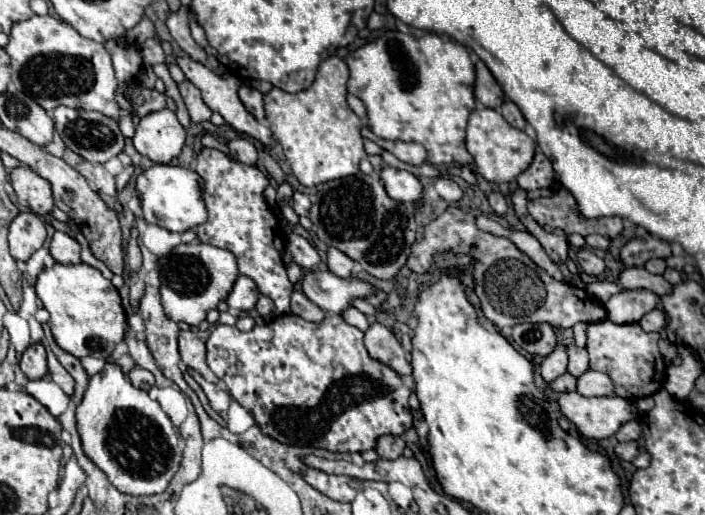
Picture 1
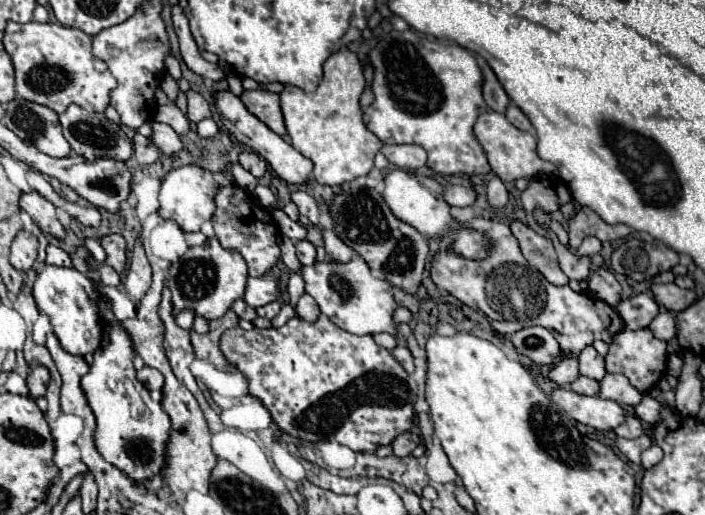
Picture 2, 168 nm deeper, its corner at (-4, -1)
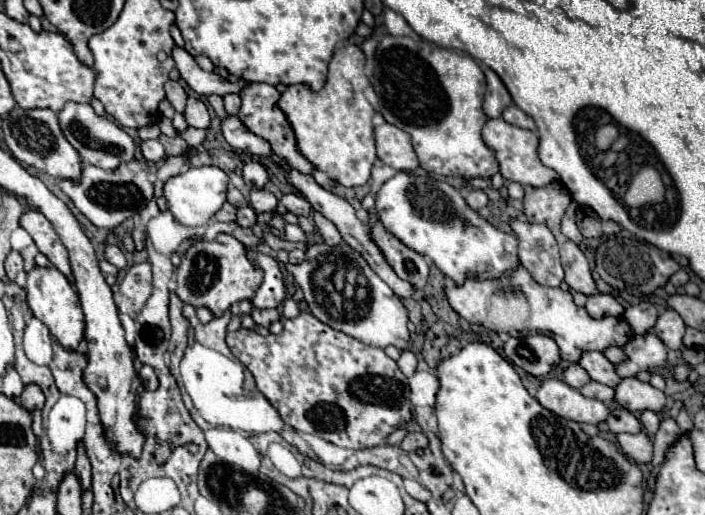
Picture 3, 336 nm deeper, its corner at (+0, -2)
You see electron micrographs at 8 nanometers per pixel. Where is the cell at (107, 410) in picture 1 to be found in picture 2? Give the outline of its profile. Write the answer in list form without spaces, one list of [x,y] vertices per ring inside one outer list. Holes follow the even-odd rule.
[[[105,294],[99,296],[99,314],[103,320],[103,340],[93,352],[93,364],[81,378],[81,386],[87,394],[89,406],[97,418],[95,446],[101,456],[131,476],[135,482],[153,478],[165,464],[165,442],[169,438],[169,416],[159,402],[153,402],[149,390],[135,378],[133,360],[137,356],[133,342],[121,322],[113,316],[111,302]],[[125,378],[133,384],[135,394],[131,396],[125,386]]]

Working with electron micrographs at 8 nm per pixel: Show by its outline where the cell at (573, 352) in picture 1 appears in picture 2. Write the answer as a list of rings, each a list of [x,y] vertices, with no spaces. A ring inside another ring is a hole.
[[[587,346],[579,354],[579,372],[581,372],[581,376],[593,378],[593,380],[601,380],[607,374],[605,372],[605,358],[599,356],[593,346]]]

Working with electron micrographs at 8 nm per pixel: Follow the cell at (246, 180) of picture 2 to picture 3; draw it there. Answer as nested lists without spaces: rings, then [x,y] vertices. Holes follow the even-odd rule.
[[[251,189],[251,207],[255,209],[255,213],[265,213],[265,211],[273,211],[277,207],[277,199],[273,193],[265,191],[265,189]]]

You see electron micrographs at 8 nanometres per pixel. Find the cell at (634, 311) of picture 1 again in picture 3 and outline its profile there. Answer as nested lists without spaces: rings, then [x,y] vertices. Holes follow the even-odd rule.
[[[641,301],[637,305],[627,307],[623,317],[629,323],[633,335],[643,335],[643,333],[647,333],[655,325],[655,321],[657,321],[657,309],[649,301]]]

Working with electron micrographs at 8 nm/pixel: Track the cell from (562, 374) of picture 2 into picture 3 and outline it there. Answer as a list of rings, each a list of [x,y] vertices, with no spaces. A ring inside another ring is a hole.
[[[573,363],[573,365],[569,365],[569,367],[565,369],[565,373],[563,373],[563,381],[565,381],[569,387],[579,389],[579,387],[585,385],[587,381],[591,381],[591,377],[587,375],[587,371],[585,371],[579,363]]]

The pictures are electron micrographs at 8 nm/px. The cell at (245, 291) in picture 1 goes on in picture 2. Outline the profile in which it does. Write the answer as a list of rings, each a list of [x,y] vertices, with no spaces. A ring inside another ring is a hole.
[[[275,268],[275,272],[267,272],[267,276],[249,278],[243,300],[251,308],[265,306],[265,304],[279,298],[279,282],[281,282],[281,270],[279,268]]]

